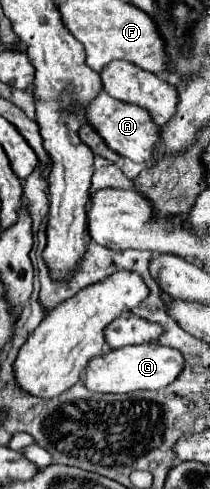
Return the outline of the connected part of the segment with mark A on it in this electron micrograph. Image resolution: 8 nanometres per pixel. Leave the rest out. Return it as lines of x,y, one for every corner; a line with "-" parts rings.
100,93
96,97
96,101
92,101
92,105
86,109
86,113
88,113
88,117
86,117
88,123
96,127
96,131
102,135
102,139
106,141
106,145
112,151
116,151
122,157
136,161
136,163
148,163
154,159
162,129
146,109
118,101
118,99
112,99
106,93

